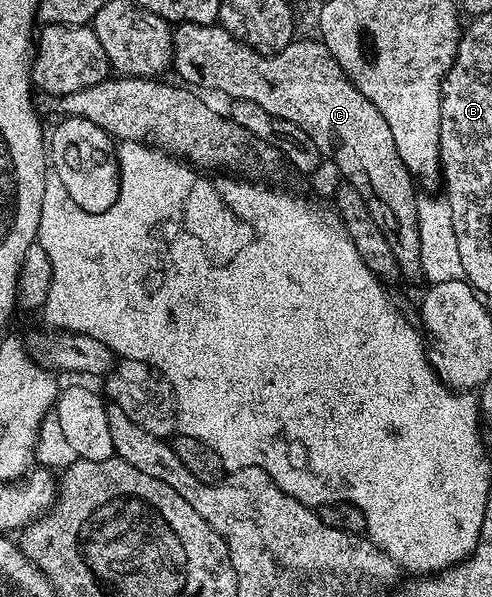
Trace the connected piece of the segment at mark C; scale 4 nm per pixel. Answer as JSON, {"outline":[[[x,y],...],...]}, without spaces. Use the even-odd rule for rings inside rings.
{"outline":[[[179,23],[173,27],[173,61],[172,70],[182,84],[193,89],[205,86],[209,91],[218,91],[221,95],[229,95],[230,100],[242,99],[255,101],[262,109],[267,109],[275,117],[283,117],[283,121],[291,121],[303,130],[315,143],[322,157],[327,157],[337,166],[340,178],[359,189],[359,197],[367,205],[371,217],[375,217],[375,225],[383,229],[383,237],[387,237],[387,245],[391,245],[391,253],[399,265],[402,276],[407,280],[421,275],[421,246],[419,245],[419,221],[417,220],[418,194],[413,193],[415,180],[409,174],[407,165],[399,157],[395,149],[395,137],[391,137],[391,125],[383,121],[383,113],[359,93],[359,89],[343,73],[339,61],[327,49],[323,41],[294,38],[292,43],[274,55],[262,55],[253,47],[248,47],[245,40],[236,39],[227,29],[220,25],[199,25],[198,23]]]}

